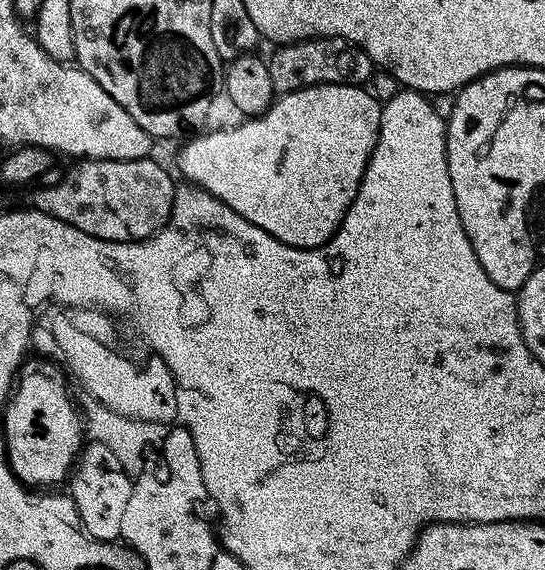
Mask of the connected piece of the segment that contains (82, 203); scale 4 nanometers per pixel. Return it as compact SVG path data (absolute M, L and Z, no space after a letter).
M156 157L139 160L103 160L82 158L72 163L70 170L62 173L59 184L51 188L40 188L42 214L55 216L108 242L144 242L160 233L168 225L173 211L175 185L173 178L156 162Z

